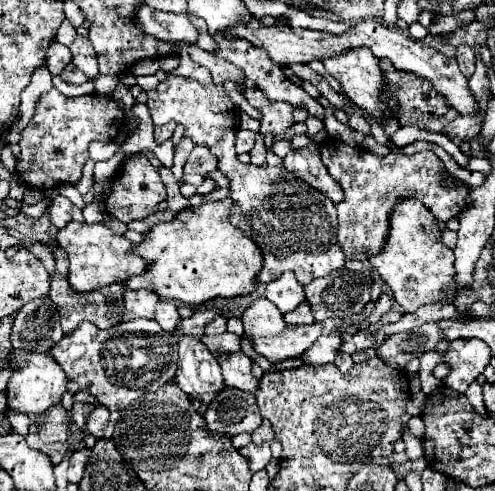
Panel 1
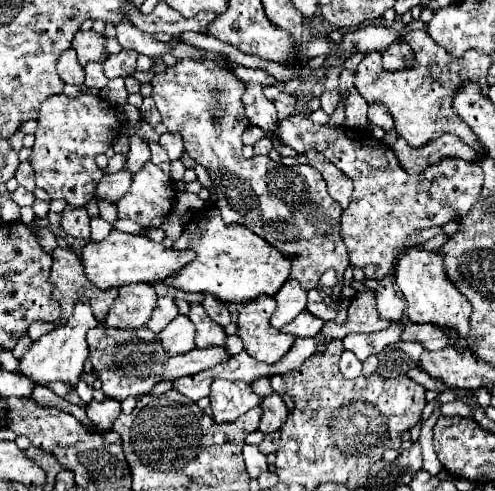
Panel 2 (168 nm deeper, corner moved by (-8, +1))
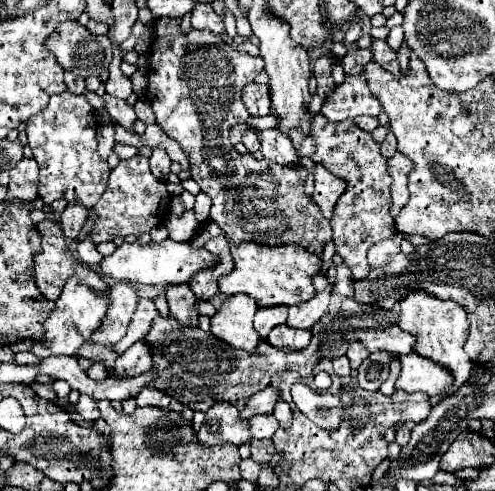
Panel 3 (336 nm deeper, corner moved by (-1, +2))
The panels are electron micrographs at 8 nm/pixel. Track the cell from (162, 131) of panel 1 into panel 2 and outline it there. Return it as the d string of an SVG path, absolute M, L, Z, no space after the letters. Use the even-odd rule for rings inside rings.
M170 132L162 134L162 136L160 136L160 146L168 152L168 158L170 158L170 160L180 158L182 152L184 152L184 142L182 142L180 134L170 134Z

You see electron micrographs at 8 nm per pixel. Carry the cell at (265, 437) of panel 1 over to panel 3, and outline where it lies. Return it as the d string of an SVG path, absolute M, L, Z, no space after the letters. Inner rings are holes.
M253 439L251 441L251 459L257 461L259 465L267 465L271 461L273 453L275 453L275 447L273 447L273 443L269 439L265 439L265 441Z

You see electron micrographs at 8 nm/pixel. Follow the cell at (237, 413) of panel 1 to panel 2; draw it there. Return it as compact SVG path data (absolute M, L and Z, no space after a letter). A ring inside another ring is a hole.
M278 394L262 398L260 408L262 408L262 418L260 418L260 432L262 434L278 430L282 426L282 422L286 420L286 416L288 416L286 404Z

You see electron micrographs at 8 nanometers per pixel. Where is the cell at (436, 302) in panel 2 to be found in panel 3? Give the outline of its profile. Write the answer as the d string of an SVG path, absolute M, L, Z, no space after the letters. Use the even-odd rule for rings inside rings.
M423 291L409 293L399 303L399 307L401 307L399 327L417 337L417 345L413 345L413 353L431 359L437 365L441 365L453 373L453 385L445 391L445 395L453 395L461 385L467 383L471 369L473 369L473 361L469 361L469 355L465 355L465 351L463 351L463 345L465 345L467 333L469 333L469 321L467 321L465 309L453 301L441 301Z

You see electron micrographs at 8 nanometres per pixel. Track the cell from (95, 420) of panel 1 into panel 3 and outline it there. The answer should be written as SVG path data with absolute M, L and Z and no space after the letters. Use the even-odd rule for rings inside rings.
M81 395L79 397L79 403L75 405L77 413L83 417L83 419L89 419L89 421L97 421L99 419L99 409L97 409L97 401L87 397L87 395Z

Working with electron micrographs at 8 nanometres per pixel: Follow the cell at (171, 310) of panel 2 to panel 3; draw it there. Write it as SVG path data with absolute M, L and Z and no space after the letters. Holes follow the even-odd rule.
M137 299L137 309L135 309L135 313L133 313L133 319L131 319L131 325L129 325L129 329L127 329L127 335L125 335L117 345L113 345L113 351L115 351L117 355L121 355L121 353L125 353L135 341L143 339L143 335L149 331L149 325L151 325L151 321L155 319L157 313L159 313L159 311L155 309L155 305L153 305L151 299Z

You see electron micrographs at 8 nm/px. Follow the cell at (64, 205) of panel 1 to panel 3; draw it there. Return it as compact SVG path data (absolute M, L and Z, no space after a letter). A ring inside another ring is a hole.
M67 205L67 209L61 215L61 229L65 237L77 239L87 217L89 217L89 209L85 209L85 205Z

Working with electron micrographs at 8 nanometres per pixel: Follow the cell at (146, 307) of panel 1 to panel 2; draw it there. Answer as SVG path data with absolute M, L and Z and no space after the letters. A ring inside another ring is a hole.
M128 284L120 288L120 294L116 298L116 302L110 306L108 310L108 318L104 322L104 326L112 326L112 328L140 328L148 322L148 318L152 316L152 306L156 306L156 290L152 284Z

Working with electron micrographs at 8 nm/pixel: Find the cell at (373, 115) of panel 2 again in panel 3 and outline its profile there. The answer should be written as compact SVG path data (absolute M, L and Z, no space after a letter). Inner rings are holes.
M347 77L335 91L325 99L321 113L329 121L345 121L359 115L377 117L381 111L379 99L369 91L367 79L361 77Z

